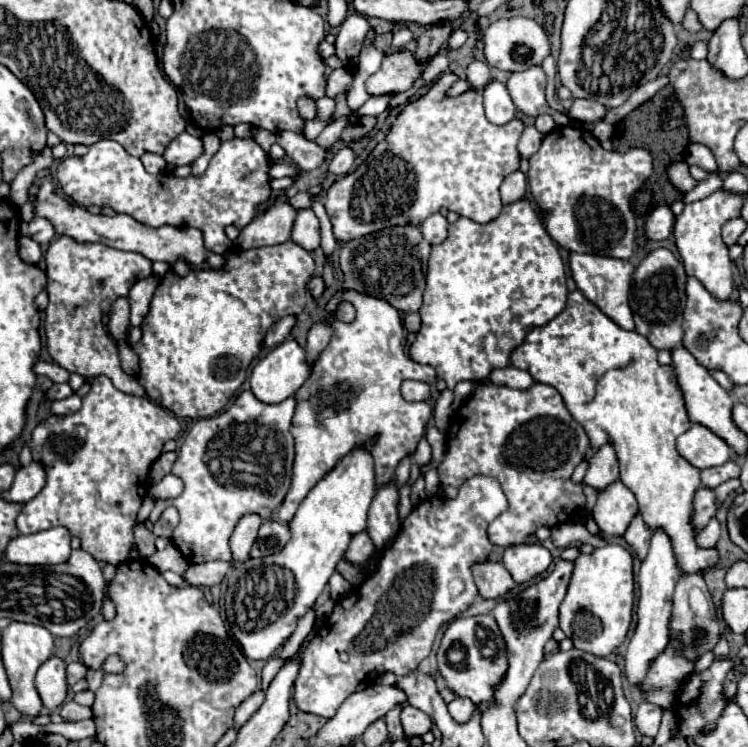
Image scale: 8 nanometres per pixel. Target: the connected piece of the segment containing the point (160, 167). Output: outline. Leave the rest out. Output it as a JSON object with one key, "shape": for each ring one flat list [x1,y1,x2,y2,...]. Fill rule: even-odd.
{"shape":[[146,152,140,160,142,160,144,168,146,168,150,174,160,174,160,172,164,172,164,170,168,168,166,160,164,160,160,154,150,154,150,152]]}

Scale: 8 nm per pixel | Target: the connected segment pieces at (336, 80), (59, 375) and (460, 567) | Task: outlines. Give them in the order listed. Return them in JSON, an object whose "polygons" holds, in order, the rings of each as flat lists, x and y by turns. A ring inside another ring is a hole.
{"polygons":[[[338,68,334,70,330,76,328,76,328,82,326,82,326,96,334,98,338,96,342,90,350,90,350,84,352,84,352,74,350,70,346,68]],[[38,362,34,366,34,372,50,378,52,382,68,382,68,376,70,376,70,372,66,368,58,366,58,364,50,364,50,362]],[[474,476,466,480,454,500,432,496,420,502,404,520,398,538,382,552,376,572,370,574,368,580,364,580,348,596,336,602,332,616,308,644,294,684,296,708,322,718,332,718,352,692,376,680,372,676,382,676,384,672,404,676,418,668,418,664,428,658,440,626,470,608,478,596,470,566,472,562,488,560,492,552,492,544,486,536,488,522,500,516,506,508,508,502,502,494,502,488,498,482,494,482,494,478,486,476]]]}

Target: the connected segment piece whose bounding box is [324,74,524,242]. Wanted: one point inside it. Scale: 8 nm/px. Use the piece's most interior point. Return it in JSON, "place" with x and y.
{"place":[441,153]}

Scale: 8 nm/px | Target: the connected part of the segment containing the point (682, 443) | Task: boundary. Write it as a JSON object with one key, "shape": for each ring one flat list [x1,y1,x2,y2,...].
{"shape":[[692,424,678,440,678,452,698,470,722,466,730,460,732,448,702,424]]}

